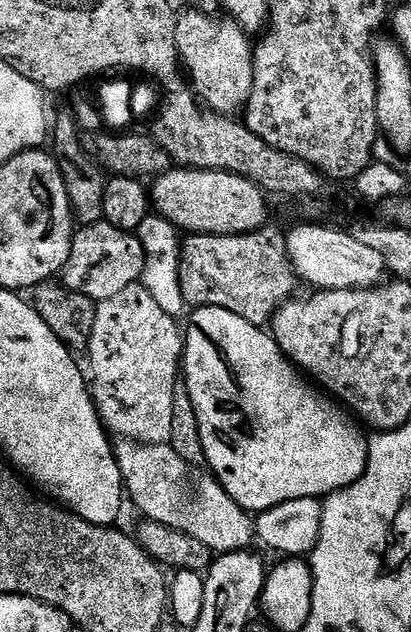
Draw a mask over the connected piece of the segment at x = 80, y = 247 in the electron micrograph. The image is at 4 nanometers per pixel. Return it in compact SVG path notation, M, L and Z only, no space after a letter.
M104 220L81 226L73 236L71 256L67 256L63 271L63 285L95 303L111 300L111 296L119 296L123 288L142 281L145 256L144 246L136 233L115 228Z

